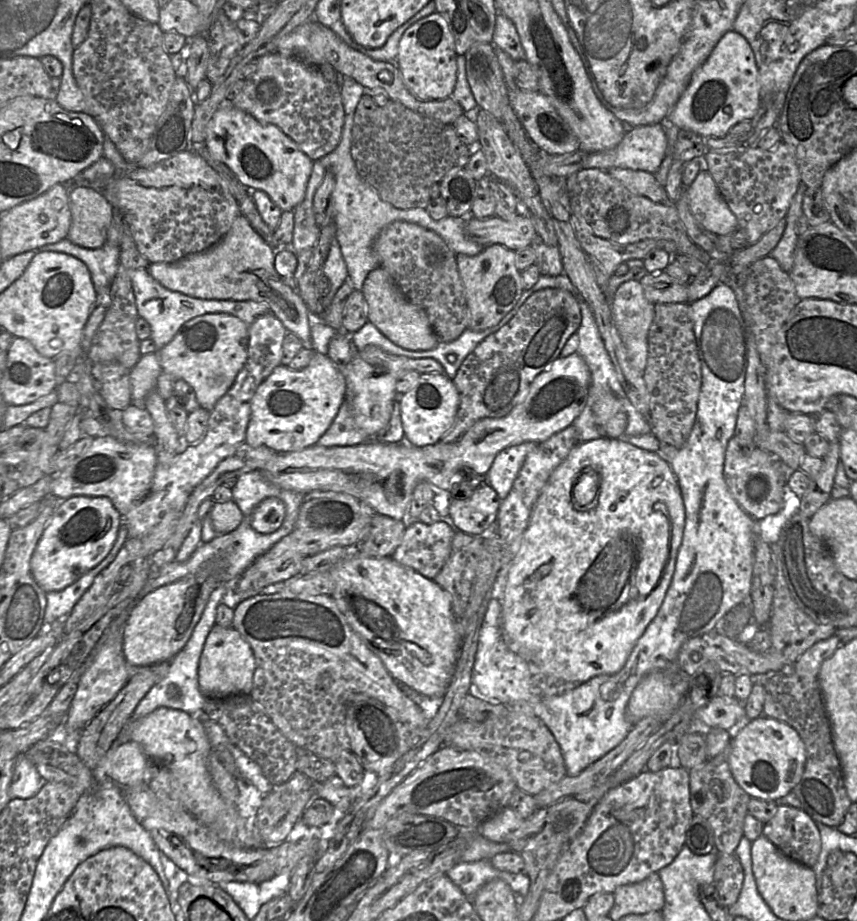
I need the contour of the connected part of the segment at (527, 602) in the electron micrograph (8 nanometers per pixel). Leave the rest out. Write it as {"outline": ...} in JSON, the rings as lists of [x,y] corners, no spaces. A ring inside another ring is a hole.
{"outline":[[[598,438],[578,443],[552,472],[531,513],[519,549],[508,564],[501,600],[501,630],[508,647],[546,677],[583,683],[598,675],[612,675],[625,665],[638,639],[655,618],[671,584],[685,527],[685,507],[677,478],[668,462],[657,452],[641,449],[625,440]]]}

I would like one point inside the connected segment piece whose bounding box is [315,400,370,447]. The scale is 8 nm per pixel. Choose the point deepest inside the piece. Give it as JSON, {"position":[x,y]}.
{"position":[343,431]}

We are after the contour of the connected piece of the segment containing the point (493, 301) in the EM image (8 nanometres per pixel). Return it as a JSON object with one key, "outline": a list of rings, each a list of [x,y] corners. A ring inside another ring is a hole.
{"outline":[[[493,244],[484,247],[475,256],[456,254],[455,257],[469,311],[468,329],[482,331],[497,325],[523,293],[521,272],[515,265],[515,252]]]}

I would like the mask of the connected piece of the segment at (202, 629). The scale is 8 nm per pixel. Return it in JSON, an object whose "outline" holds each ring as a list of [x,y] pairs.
{"outline":[[[222,584],[215,589],[209,597],[207,605],[203,611],[201,619],[195,626],[191,637],[185,646],[170,660],[170,668],[167,675],[159,682],[157,682],[150,691],[142,698],[137,707],[135,708],[131,718],[121,729],[117,738],[111,745],[111,749],[117,749],[119,745],[127,742],[131,738],[132,722],[134,720],[145,717],[146,715],[154,712],[160,707],[172,708],[184,711],[193,715],[201,714],[205,711],[206,701],[209,700],[201,692],[198,682],[198,669],[201,654],[205,645],[206,638],[216,623],[217,606],[228,595],[231,585]]]}

